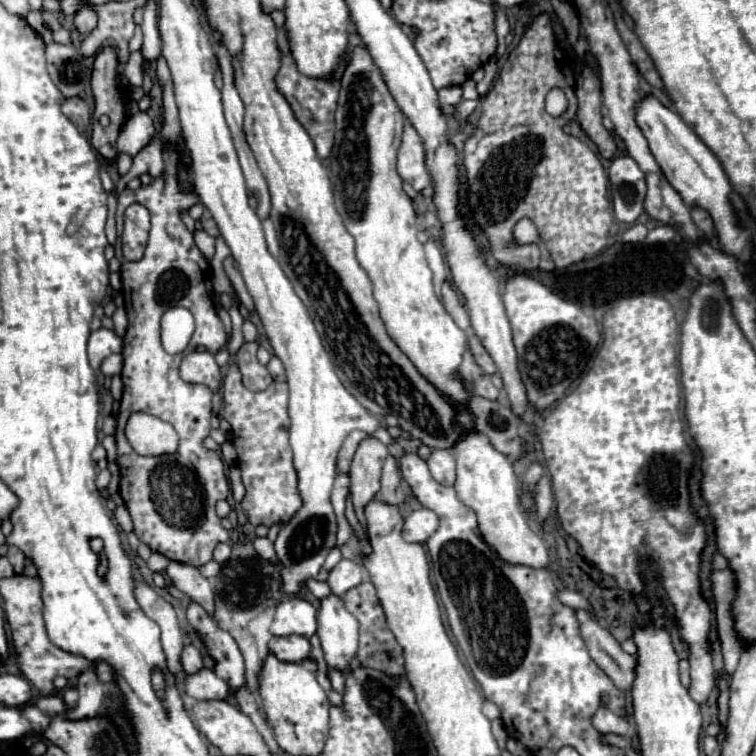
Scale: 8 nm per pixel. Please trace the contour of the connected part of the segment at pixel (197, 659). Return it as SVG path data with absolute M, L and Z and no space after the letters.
M185 646L181 652L181 666L185 670L185 674L193 674L197 670L203 668L203 656L195 646Z

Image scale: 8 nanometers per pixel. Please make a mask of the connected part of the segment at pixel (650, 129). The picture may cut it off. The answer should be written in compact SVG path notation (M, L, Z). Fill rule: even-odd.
M645 96L635 104L635 120L641 132L645 134L649 142L649 150L655 156L659 168L663 170L669 184L681 194L687 206L701 206L709 210L715 230L719 234L719 244L723 252L729 252L741 260L741 264L747 264L751 260L751 230L741 228L737 224L737 218L733 214L733 208L729 204L729 192L731 184L719 164L719 160L711 154L711 150L699 140L699 136L679 118L677 112L663 106L655 96Z

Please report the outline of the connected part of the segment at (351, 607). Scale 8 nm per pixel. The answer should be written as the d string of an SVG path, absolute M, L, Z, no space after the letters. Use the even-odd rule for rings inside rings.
M363 582L355 588L351 588L347 594L341 596L347 612L351 612L359 622L359 652L357 660L363 668L373 668L379 672L385 672L393 678L405 678L405 660L403 660L403 648L397 644L393 632L387 628L385 612L381 608L381 602L377 598L375 586L371 582Z

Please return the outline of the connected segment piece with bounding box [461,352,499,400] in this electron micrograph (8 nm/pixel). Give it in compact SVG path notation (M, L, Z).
M465 352L465 356L463 356L461 376L465 378L465 382L469 384L469 390L471 390L475 396L481 396L481 398L487 398L487 400L497 400L499 390L493 386L491 376L487 376L487 374L475 364L471 352Z

